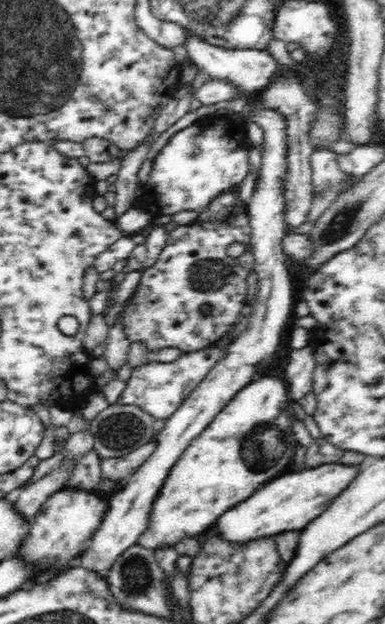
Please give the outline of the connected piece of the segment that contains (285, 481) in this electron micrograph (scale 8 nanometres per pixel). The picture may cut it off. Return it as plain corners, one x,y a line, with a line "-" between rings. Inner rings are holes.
326,463
300,472
281,473
263,487
228,509
216,521
217,530
223,540
233,544
244,544
265,536
275,537
278,533
295,530
299,532
313,521
355,479
364,466

